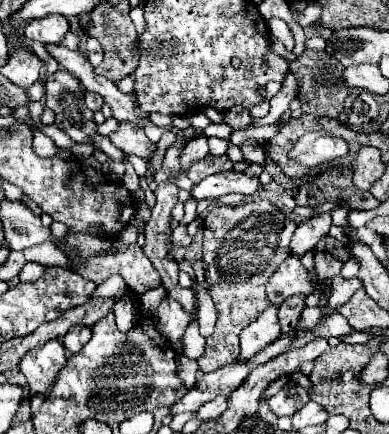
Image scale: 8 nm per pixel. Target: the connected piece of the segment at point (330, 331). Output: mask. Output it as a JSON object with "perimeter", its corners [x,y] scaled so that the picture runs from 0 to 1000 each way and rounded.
{"perimeter":[[[856,717],[835,730],[835,740],[825,749],[815,749],[799,767],[789,772],[769,772],[769,781],[748,795],[748,800],[779,800],[784,790],[794,790],[799,781],[810,776],[887,776],[887,772],[902,772],[907,767],[907,753],[897,753],[892,735],[877,730],[877,721]]]}

